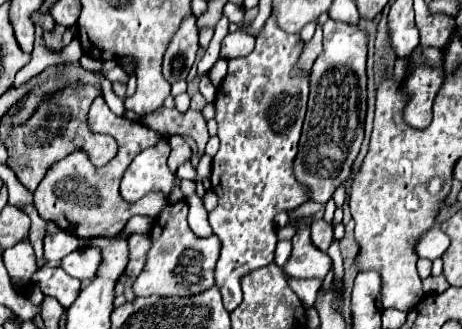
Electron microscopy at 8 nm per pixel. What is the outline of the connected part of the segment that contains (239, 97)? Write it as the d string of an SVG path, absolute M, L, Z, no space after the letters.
M270 16L262 34L256 38L254 52L246 58L228 60L228 74L218 88L216 122L220 150L212 158L210 174L218 206L208 212L208 222L222 242L214 286L220 290L228 312L242 302L240 278L274 262L278 242L274 216L294 210L308 200L308 188L292 176L292 160L298 152L308 102L308 76L292 78L290 70L300 58L302 48L304 42L300 36L276 28Z

